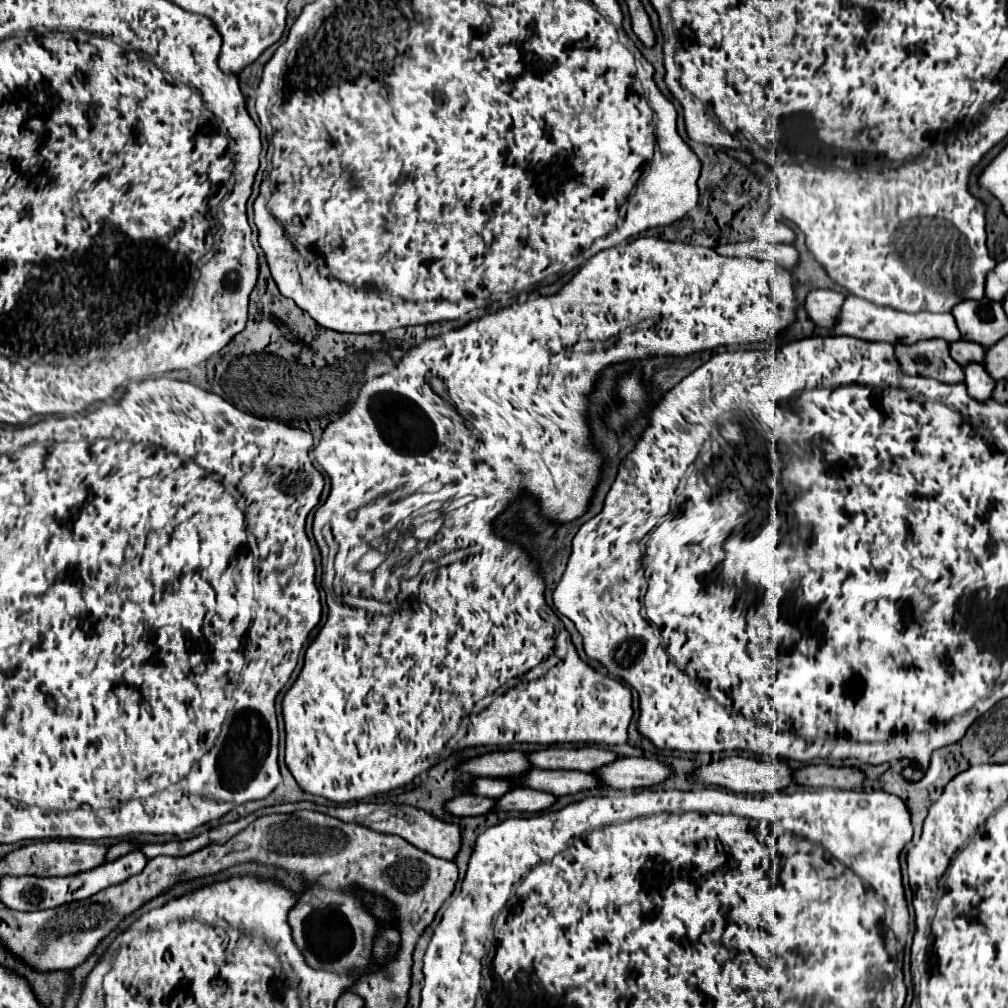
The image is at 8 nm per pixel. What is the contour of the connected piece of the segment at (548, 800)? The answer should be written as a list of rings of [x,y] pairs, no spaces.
[[[513,789],[505,793],[505,797],[497,799],[497,805],[493,811],[517,811],[517,813],[537,813],[547,807],[551,807],[555,801],[555,795],[543,793],[543,791],[533,791],[533,789]]]

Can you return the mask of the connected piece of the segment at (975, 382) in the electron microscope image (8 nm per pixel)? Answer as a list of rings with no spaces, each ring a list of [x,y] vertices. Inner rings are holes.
[[[969,363],[963,367],[963,371],[965,371],[965,385],[969,395],[977,401],[989,399],[995,387],[995,381],[989,377],[985,367],[981,363]]]

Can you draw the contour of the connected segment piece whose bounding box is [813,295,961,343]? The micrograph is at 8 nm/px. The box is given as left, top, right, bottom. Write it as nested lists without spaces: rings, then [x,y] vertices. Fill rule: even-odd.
[[[849,295],[845,297],[833,327],[815,325],[813,335],[815,337],[851,335],[851,337],[865,339],[865,341],[887,341],[887,343],[897,343],[897,341],[915,343],[919,339],[931,339],[931,337],[941,337],[941,339],[951,343],[951,341],[957,341],[961,337],[951,313],[927,313],[927,311],[923,311],[923,313],[901,313],[901,311],[879,307],[879,305],[873,305],[865,299],[849,297]]]

